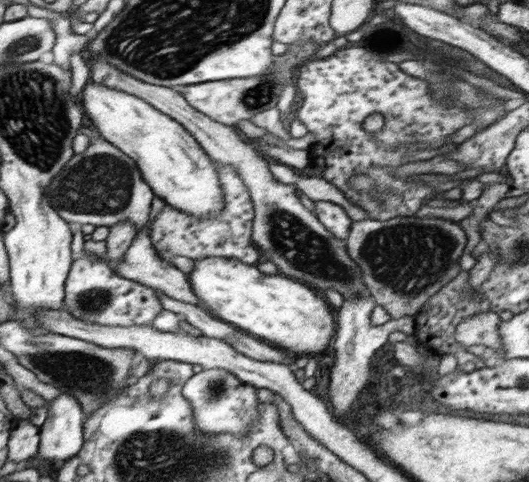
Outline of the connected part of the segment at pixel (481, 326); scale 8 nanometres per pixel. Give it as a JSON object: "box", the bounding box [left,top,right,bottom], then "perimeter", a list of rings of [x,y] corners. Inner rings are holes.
{"box":[455,312,505,356],"perimeter":[[[483,312],[475,314],[457,325],[455,340],[461,346],[473,346],[483,344],[489,350],[494,350],[498,356],[505,356],[503,352],[503,342],[499,335],[500,316],[495,312]]]}

